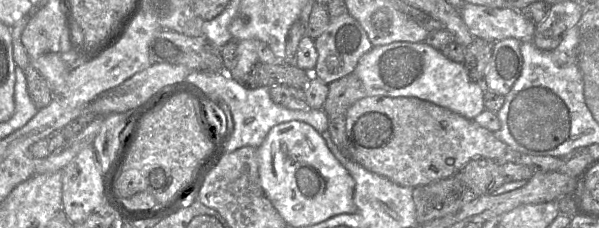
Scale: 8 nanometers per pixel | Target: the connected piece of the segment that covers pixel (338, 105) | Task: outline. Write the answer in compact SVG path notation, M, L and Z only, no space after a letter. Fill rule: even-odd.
M355 74L342 77L328 85L329 92L323 106L328 117L345 116L351 105L367 96Z

